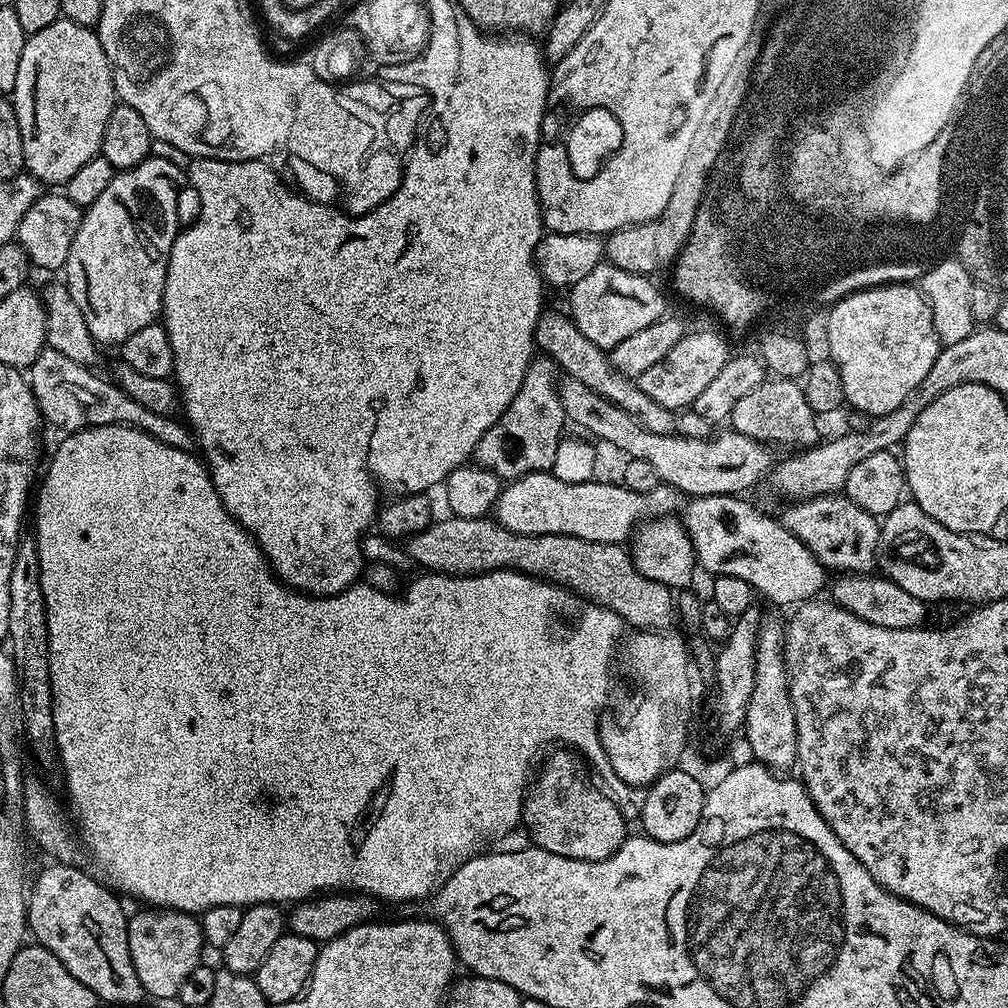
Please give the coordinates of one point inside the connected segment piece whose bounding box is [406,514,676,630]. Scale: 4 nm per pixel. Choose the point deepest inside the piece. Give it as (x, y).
(605, 574)

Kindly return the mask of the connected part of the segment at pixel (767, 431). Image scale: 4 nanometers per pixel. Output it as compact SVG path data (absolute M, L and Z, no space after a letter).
M779 378L765 379L763 384L750 390L750 394L738 398L738 402L734 402L734 410L730 417L731 431L746 434L769 446L785 444L786 447L792 448L788 450L813 447L818 440L816 423L818 423L818 417L806 402L803 387L795 380Z

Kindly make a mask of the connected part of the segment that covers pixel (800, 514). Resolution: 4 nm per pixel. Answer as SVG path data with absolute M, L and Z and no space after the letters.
M843 494L796 500L778 516L781 524L810 549L825 569L836 574L868 574L877 567L881 521Z

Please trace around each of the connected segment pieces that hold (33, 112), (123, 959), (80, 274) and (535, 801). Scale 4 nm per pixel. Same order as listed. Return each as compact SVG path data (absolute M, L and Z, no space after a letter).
M61 18L50 22L46 30L31 33L19 59L10 103L18 114L28 175L44 186L67 184L85 162L100 155L106 122L118 103L112 67L97 32Z
M52 862L36 876L36 885L31 885L27 893L27 931L31 939L41 948L50 950L82 986L94 990L97 1001L108 1004L136 1004L145 999L146 993L142 982L138 982L138 974L134 970L134 962L130 958L128 945L128 917L120 905L121 897L107 883L99 884L92 876L87 876L80 868L68 864L72 862Z
M151 155L138 166L117 171L104 193L89 208L83 209L84 217L78 234L74 234L74 244L62 269L62 280L68 286L70 298L78 302L78 310L82 310L82 318L86 318L86 330L90 330L97 345L119 346L130 334L142 330L142 326L161 319L168 259L181 227L180 183L183 185L185 180L185 173L174 166L174 162Z
M558 750L551 753L537 771L525 793L523 827L526 826L529 840L535 847L549 850L566 858L578 858L579 861L602 861L617 852L618 846L628 837L627 819L623 809L615 799L599 787L592 788L584 773L581 759L571 751Z

